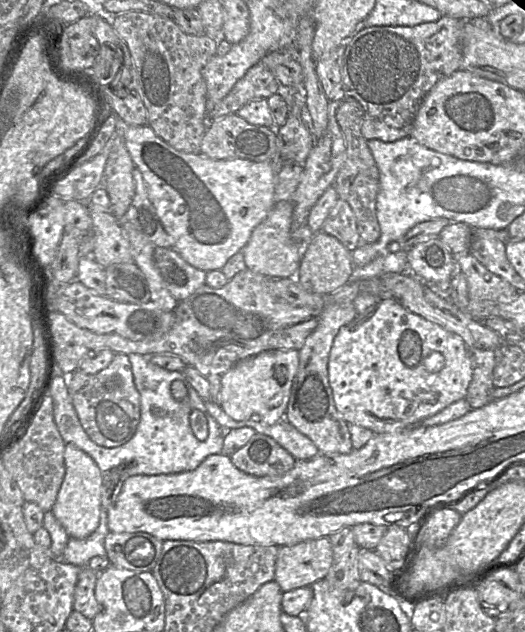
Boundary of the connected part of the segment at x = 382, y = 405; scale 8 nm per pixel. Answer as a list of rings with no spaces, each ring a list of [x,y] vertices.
[[[394,298],[381,299],[365,314],[357,316],[342,326],[334,338],[327,364],[328,382],[336,410],[347,424],[354,424],[371,430],[374,434],[386,434],[418,424],[425,418],[435,415],[454,402],[465,399],[467,387],[472,377],[472,361],[463,339],[423,317],[409,312]]]

